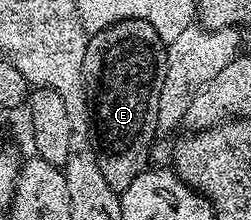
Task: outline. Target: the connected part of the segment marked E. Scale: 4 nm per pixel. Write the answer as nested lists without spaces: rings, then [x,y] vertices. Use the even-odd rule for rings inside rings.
[[[122,20],[104,30],[93,33],[86,41],[86,94],[92,109],[92,124],[96,129],[96,147],[100,174],[108,181],[112,190],[121,193],[141,172],[147,171],[150,160],[150,147],[154,135],[159,135],[158,111],[160,110],[160,90],[166,77],[167,44],[143,20]],[[138,68],[143,72],[142,84],[138,81]]]

